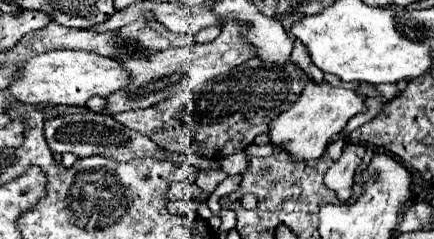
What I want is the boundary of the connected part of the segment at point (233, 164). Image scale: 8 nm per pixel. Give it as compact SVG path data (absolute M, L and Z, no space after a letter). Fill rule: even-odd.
M234 154L230 158L222 158L220 166L224 172L228 174L242 174L250 164L250 156L248 154Z

